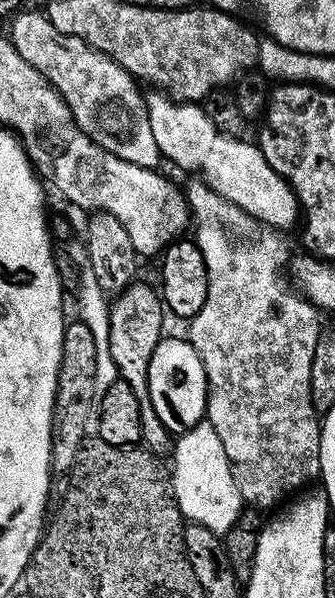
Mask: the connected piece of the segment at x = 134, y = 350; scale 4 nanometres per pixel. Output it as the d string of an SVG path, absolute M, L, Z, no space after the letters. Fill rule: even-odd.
M134 282L118 293L110 301L110 306L109 354L113 354L118 379L129 382L129 386L133 386L133 394L137 394L137 402L141 406L142 447L160 458L166 457L166 452L168 455L173 448L173 433L163 425L161 418L157 418L157 410L153 410L153 402L149 398L149 358L153 358L153 350L157 350L165 336L165 305L156 289L154 292L149 285Z

